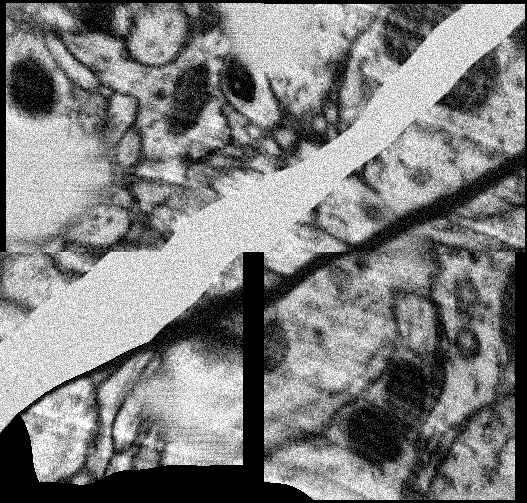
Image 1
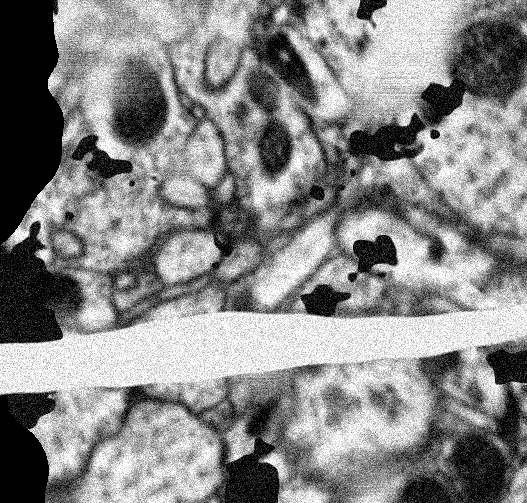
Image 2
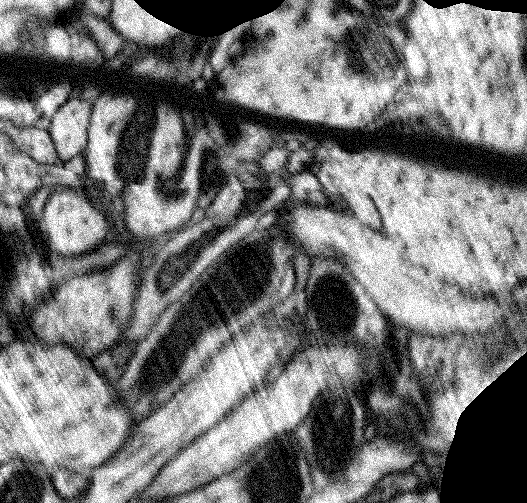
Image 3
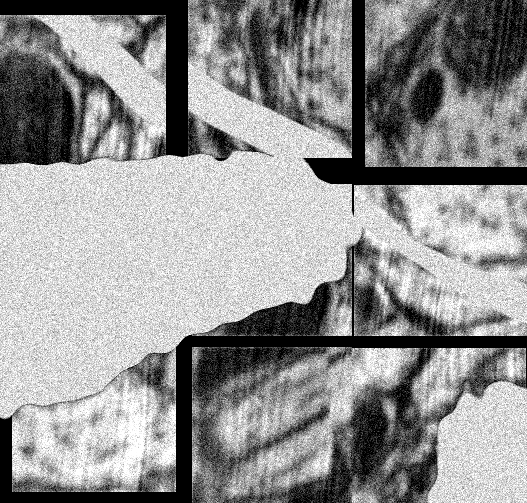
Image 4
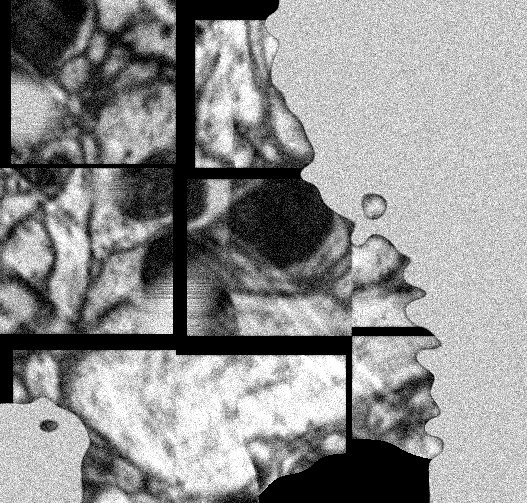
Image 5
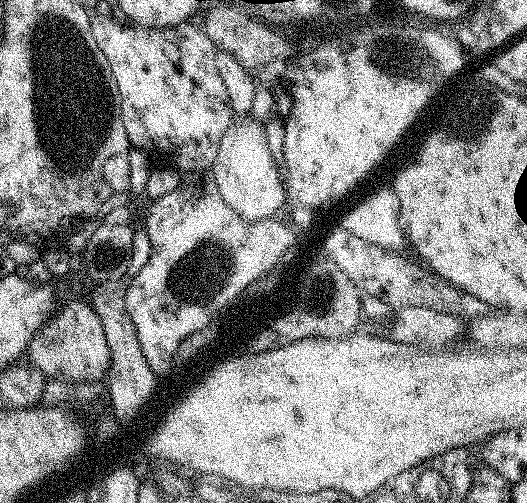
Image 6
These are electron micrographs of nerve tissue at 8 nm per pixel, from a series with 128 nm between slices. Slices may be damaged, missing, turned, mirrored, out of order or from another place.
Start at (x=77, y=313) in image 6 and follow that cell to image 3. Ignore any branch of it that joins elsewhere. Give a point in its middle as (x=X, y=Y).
(x=68, y=222)

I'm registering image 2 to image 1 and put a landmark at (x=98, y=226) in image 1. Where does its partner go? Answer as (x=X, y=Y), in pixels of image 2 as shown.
(x=194, y=250)

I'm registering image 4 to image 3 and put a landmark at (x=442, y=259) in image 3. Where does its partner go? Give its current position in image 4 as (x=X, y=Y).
(x=458, y=238)

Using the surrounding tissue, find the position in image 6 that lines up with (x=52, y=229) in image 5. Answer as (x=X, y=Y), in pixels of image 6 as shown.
(x=99, y=308)

